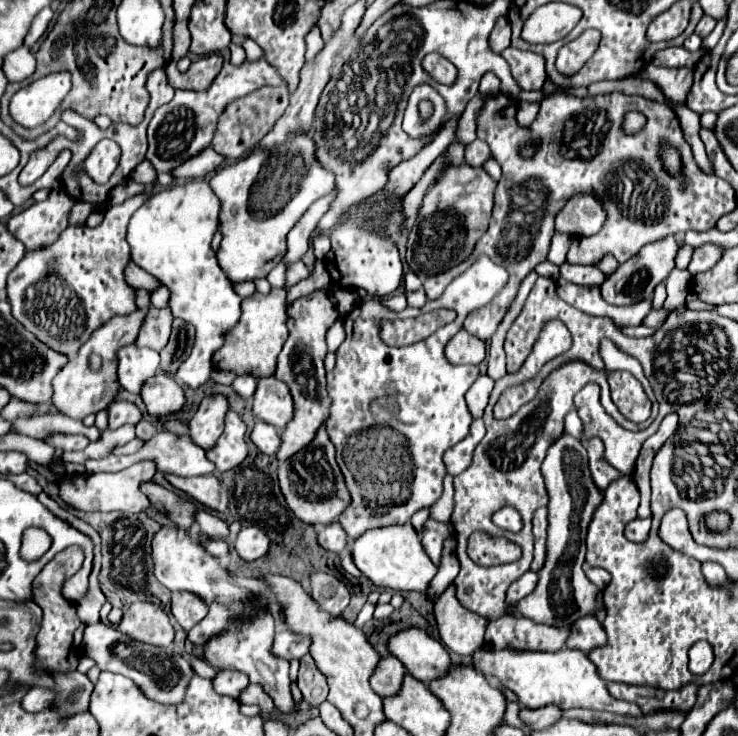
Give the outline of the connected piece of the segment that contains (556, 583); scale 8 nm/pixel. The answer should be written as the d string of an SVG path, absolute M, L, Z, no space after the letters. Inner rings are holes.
M563 434L563 438L559 438L547 452L547 458L543 462L543 476L545 476L545 484L547 484L547 492L549 492L549 528L547 528L547 554L545 554L545 564L539 570L539 582L535 586L535 590L525 596L523 600L517 602L517 612L533 622L539 624L547 624L547 626L569 626L571 620L583 616L583 614L593 614L595 608L599 608L599 600L601 600L601 590L597 586L593 586L585 572L583 572L583 562L585 562L585 536L587 536L587 528L593 520L595 510L601 506L603 502L603 492L595 486L589 466L587 466L587 450L585 446L569 436Z

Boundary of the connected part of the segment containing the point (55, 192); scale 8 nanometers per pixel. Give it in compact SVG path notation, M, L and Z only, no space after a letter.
M55 186L47 200L35 202L21 214L11 216L7 228L29 250L49 246L67 228L69 210L73 204L75 202L65 194L63 186Z

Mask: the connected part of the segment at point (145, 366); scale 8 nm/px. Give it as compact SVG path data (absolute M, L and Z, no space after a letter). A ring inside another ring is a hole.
M133 342L119 350L117 360L119 360L119 368L117 368L119 384L129 392L139 394L141 384L147 378L155 376L155 370L159 366L159 352L137 348Z

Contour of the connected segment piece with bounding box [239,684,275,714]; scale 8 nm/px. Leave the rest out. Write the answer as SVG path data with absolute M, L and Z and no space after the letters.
M249 684L243 690L243 694L241 694L239 700L243 704L255 704L255 706L259 706L261 708L261 714L273 714L273 710L275 710L273 700L267 694L263 694L263 688L259 684Z

